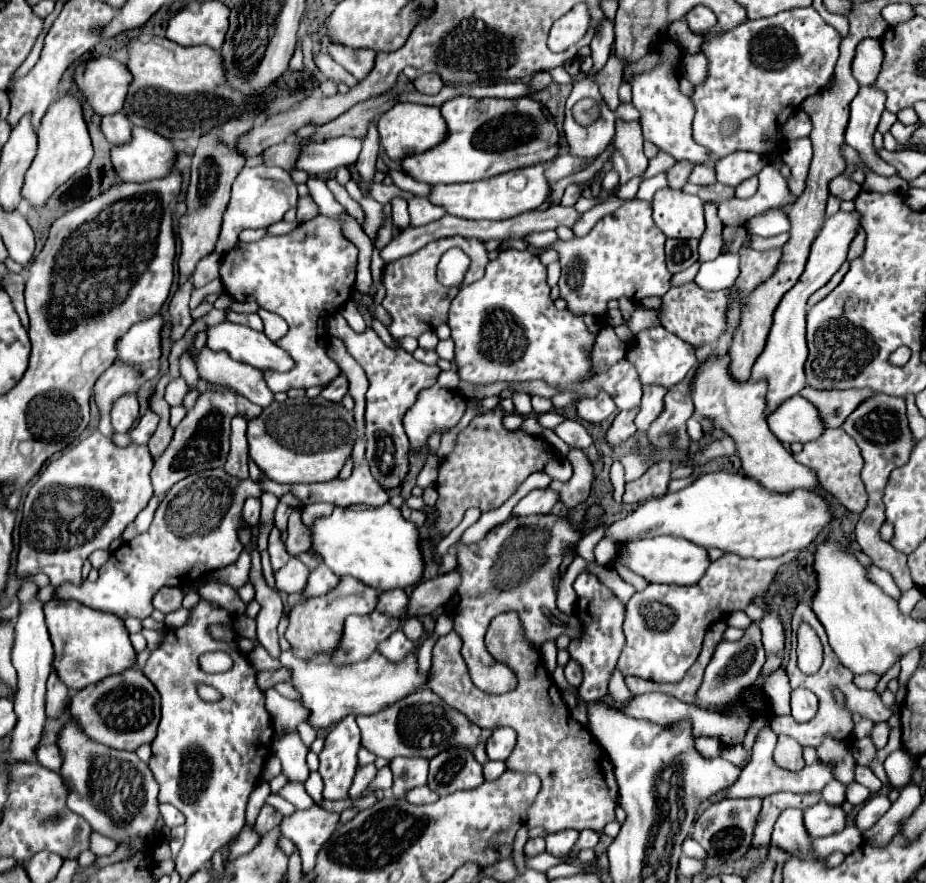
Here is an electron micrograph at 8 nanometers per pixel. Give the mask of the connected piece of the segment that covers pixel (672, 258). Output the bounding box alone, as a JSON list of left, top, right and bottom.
[666,239,698,273]

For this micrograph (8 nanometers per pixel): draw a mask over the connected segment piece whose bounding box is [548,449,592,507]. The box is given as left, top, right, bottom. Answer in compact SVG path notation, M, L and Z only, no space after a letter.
M570 449L566 459L574 467L574 477L568 483L552 481L548 487L558 493L558 499L566 507L576 507L578 503L584 503L588 499L590 485L592 485L592 465L580 449Z

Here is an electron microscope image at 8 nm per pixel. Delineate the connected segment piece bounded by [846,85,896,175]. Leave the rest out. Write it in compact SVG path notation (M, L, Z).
M872 85L862 87L854 101L850 103L850 125L846 129L846 143L858 151L862 163L876 175L896 175L896 169L880 159L874 149L872 137L876 133L880 115L884 113L884 93L872 89Z

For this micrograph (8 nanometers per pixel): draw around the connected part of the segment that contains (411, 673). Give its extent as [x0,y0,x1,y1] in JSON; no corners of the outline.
[278,633,432,729]

